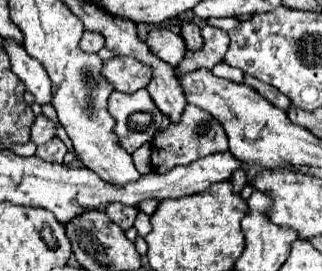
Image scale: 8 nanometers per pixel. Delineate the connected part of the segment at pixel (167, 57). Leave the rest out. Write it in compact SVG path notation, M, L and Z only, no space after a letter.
M150 29L146 45L158 59L172 67L182 61L182 53L186 51L184 39L168 29Z

